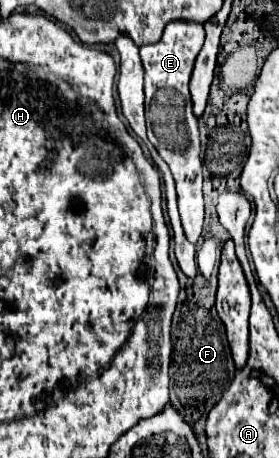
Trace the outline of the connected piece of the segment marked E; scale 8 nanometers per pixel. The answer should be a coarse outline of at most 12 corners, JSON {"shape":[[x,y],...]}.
{"shape":[[203,24],[141,46],[147,136],[171,168],[181,224],[203,228],[201,144],[189,76]]}

